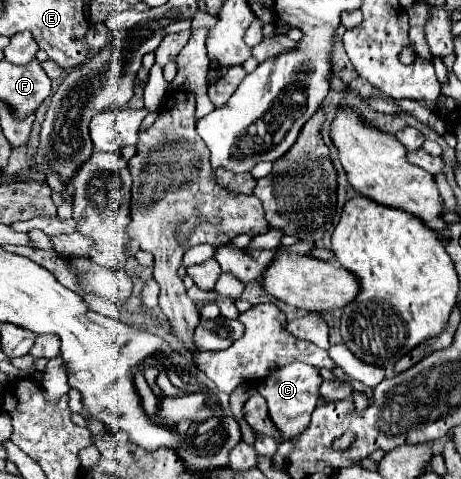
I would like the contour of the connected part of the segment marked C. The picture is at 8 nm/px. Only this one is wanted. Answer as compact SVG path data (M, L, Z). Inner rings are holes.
M292 363L292 365L284 365L284 369L276 369L276 371L268 373L268 377L258 385L258 393L268 403L270 419L280 429L284 439L292 439L308 427L310 415L320 401L318 389L320 389L322 381L324 381L322 375L318 373L318 369L312 369L312 365Z

